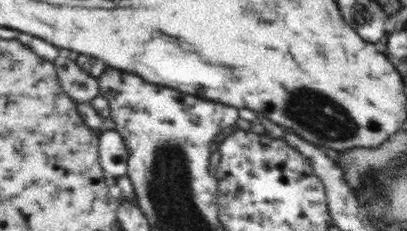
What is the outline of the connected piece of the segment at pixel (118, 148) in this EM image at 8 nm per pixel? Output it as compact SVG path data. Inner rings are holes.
M116 130L99 133L98 154L104 171L115 178L126 175L128 170L128 151L123 138Z

